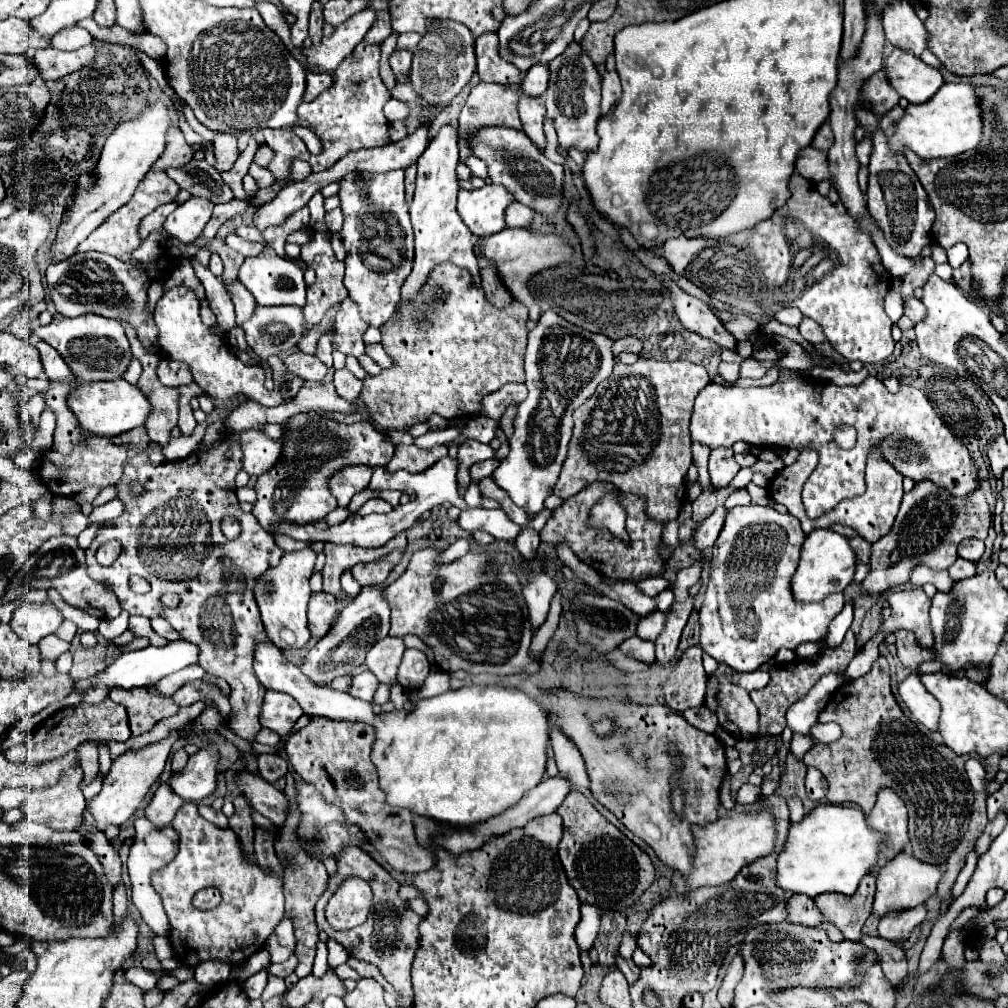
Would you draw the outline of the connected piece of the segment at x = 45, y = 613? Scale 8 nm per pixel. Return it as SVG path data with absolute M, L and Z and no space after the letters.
M24 602L18 610L14 610L14 616L10 620L12 630L18 634L18 638L26 640L28 644L38 644L44 636L54 634L60 624L62 614L56 610L52 602Z

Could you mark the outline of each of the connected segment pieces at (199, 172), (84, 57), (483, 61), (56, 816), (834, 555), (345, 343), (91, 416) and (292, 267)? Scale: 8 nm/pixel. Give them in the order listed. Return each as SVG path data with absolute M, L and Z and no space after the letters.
M192 160L186 168L170 168L166 174L178 182L180 188L188 190L192 196L208 198L214 204L228 202L234 198L232 190L220 178L220 172L206 160Z
M88 44L74 52L42 48L34 54L32 60L34 60L34 66L38 68L38 74L42 80L58 80L74 70L94 64L94 56L96 56L96 48L92 44Z
M488 32L475 41L477 71L482 82L498 84L522 84L525 74L518 72L514 64L502 60L498 54L498 34Z
M70 768L62 772L56 786L34 790L32 796L22 802L24 816L54 830L74 830L80 824L80 816L86 806L80 792L82 774L82 768Z
M814 530L806 536L802 544L800 564L790 580L792 596L796 602L820 602L834 592L842 592L854 576L854 552L846 536L840 536L830 530Z
M346 298L340 306L340 312L336 314L336 330L334 330L334 350L340 350L342 354L360 356L364 354L364 332L368 324L360 320L358 306Z
M118 378L114 382L84 382L76 386L68 394L68 408L72 410L84 432L106 438L142 426L146 422L146 416L150 416L150 402L146 400L146 396L142 396L138 386L126 382L124 378Z
M266 246L264 252L260 252L254 258L246 258L244 264L238 270L238 278L242 280L242 284L246 284L246 288L254 294L256 302L260 306L298 306L298 298L300 298L300 290L306 290L304 284L304 272L292 262L286 260L282 256L278 256L274 252L274 248Z

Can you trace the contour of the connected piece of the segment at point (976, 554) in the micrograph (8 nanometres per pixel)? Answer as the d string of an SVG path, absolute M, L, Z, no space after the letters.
M966 538L958 544L958 556L970 562L978 562L984 554L984 542L978 538Z

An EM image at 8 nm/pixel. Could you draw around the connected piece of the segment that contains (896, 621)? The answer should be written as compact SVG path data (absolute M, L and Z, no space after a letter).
M912 586L888 594L888 604L892 608L892 614L886 622L882 622L878 632L870 638L870 644L878 646L886 638L886 634L894 634L898 630L910 630L916 632L918 642L924 648L934 646L934 634L928 616L930 598L924 594L920 586Z

